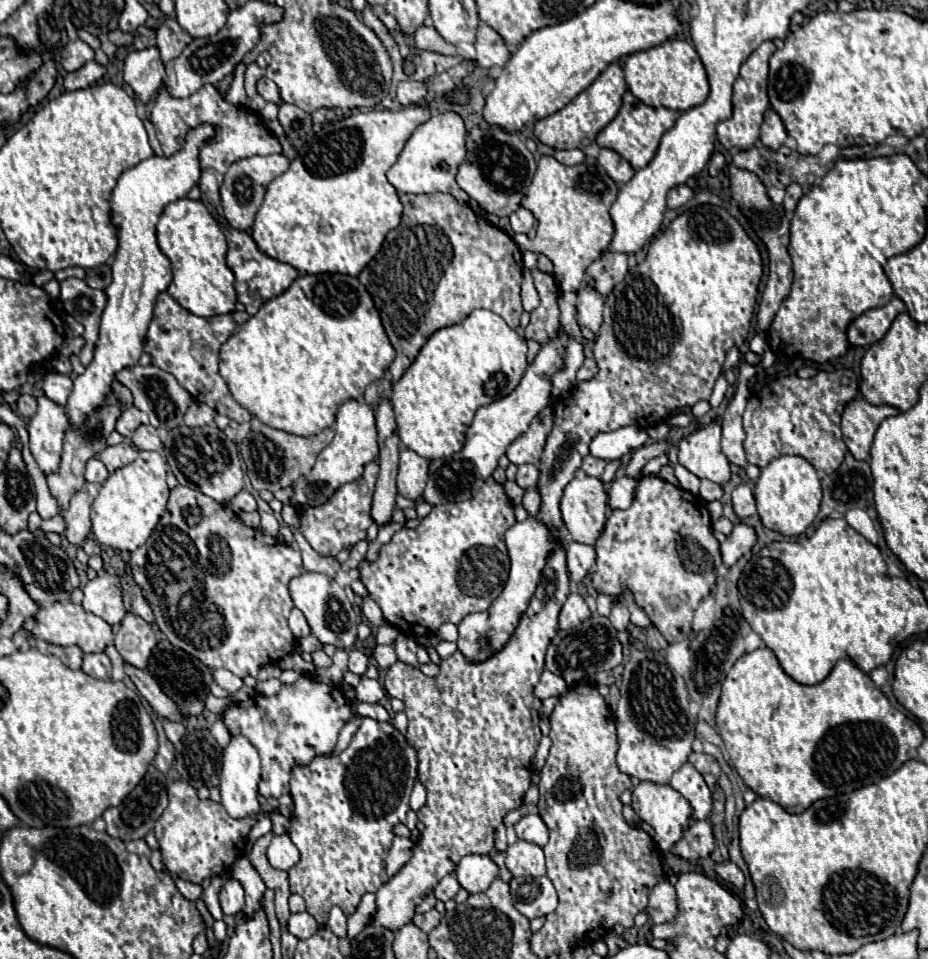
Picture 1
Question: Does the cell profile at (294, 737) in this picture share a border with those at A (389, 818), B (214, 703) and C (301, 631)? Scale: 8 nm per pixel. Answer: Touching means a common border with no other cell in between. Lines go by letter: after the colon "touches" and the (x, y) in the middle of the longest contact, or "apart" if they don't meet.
A: touches (302, 762)
B: touches (225, 709)
C: apart

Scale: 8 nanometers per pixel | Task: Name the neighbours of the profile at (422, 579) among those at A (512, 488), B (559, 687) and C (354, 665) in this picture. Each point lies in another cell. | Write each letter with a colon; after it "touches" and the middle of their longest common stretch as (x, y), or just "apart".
A: touches (507, 495)
B: apart
C: apart

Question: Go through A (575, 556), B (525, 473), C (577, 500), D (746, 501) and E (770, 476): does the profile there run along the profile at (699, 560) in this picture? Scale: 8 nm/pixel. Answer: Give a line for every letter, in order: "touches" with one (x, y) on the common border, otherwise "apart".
A: touches (595, 560)
B: apart
C: touches (601, 531)
D: apart
E: apart

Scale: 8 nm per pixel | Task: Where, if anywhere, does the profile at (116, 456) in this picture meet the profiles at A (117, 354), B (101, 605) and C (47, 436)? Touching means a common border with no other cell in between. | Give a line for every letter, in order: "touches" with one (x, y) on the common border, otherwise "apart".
A: apart
B: apart
C: apart

